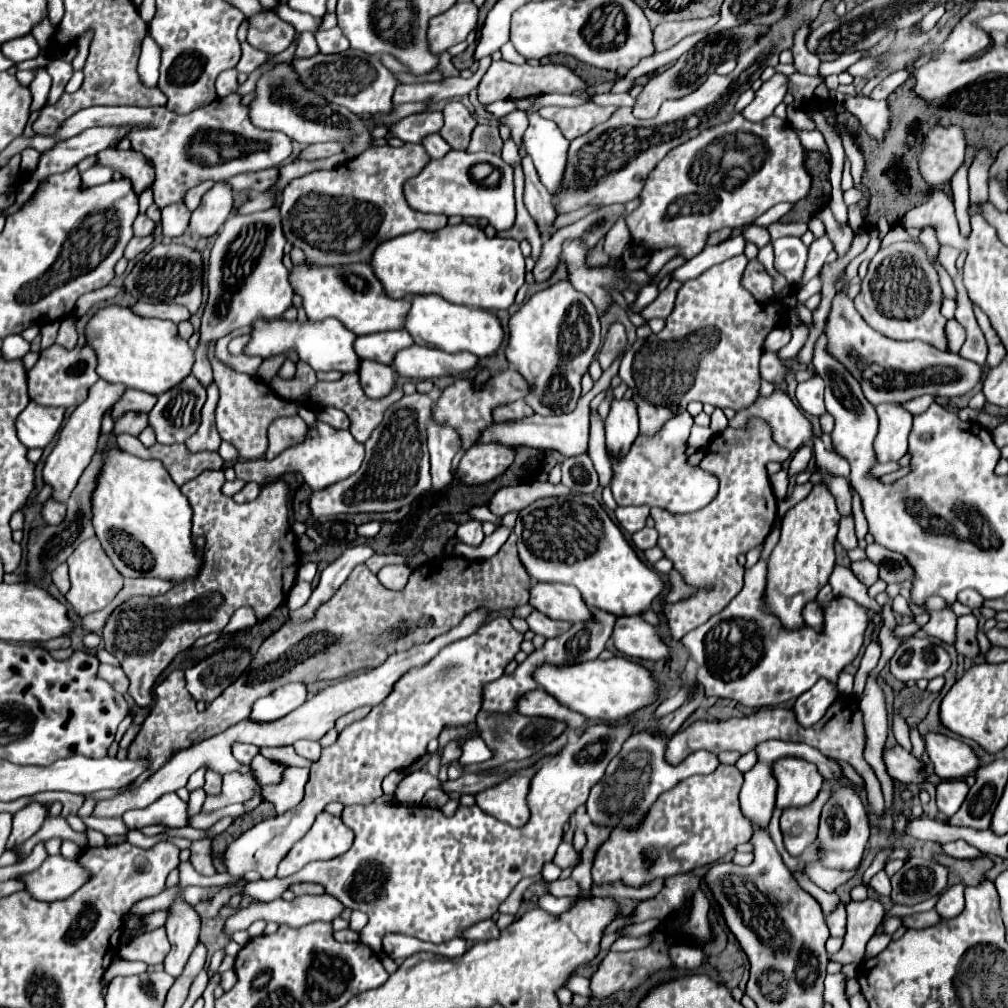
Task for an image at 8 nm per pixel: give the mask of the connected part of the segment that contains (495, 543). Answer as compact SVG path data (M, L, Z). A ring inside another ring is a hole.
M501 526L491 535L486 536L483 542L477 547L469 547L469 545L459 543L456 545L453 555L464 556L468 559L489 558L495 555L505 541L508 539L512 529Z

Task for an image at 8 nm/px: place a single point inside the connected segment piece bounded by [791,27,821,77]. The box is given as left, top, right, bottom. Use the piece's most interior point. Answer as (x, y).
(808, 63)

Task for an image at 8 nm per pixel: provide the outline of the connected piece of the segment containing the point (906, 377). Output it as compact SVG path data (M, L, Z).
M841 279L841 283L837 283L837 295L827 321L829 343L833 343L833 355L837 355L837 359L841 359L841 363L849 367L849 373L861 383L863 395L871 405L901 405L925 393L937 397L957 397L965 395L981 381L983 369L957 353L945 353L921 341L891 341L871 329L853 307L853 301L847 297L847 293L841 291L843 285L845 281Z

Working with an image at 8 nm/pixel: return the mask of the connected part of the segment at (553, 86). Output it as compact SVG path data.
M493 61L487 73L483 75L477 97L481 103L493 103L499 99L521 99L531 95L545 95L545 93L573 93L575 89L585 89L587 85L565 65L515 65L509 61Z

